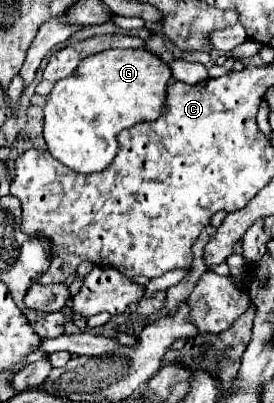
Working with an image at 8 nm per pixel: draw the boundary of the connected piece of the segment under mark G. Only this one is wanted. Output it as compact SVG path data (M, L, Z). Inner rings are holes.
M110 49L86 57L70 77L54 85L44 105L44 139L50 155L76 173L96 173L106 169L118 151L116 137L122 129L128 129L142 121L158 119L162 115L166 85L170 77L170 67L162 63L158 55L146 49Z

